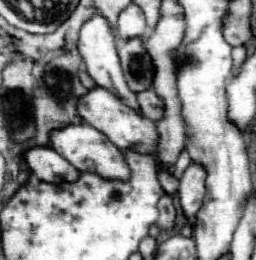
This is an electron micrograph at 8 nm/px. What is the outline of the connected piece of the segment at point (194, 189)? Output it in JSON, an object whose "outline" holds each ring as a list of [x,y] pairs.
{"outline":[[[192,163],[184,171],[176,197],[180,201],[180,207],[186,215],[186,219],[192,219],[196,215],[196,211],[200,209],[200,203],[204,199],[204,167],[196,167]]]}

